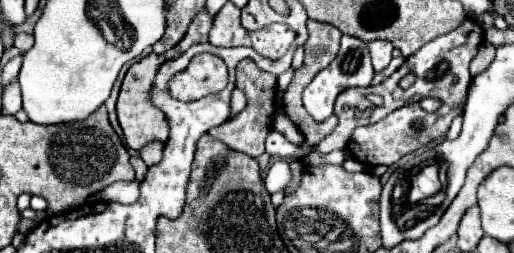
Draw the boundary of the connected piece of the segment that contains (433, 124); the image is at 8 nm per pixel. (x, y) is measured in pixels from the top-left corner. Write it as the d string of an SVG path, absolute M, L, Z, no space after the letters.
M410 103L410 105L402 107L402 109L386 115L378 123L358 127L352 133L352 139L350 139L348 147L350 147L352 155L354 155L354 159L362 161L364 165L370 165L370 167L374 167L374 165L392 165L400 157L404 157L406 153L416 151L420 147L426 147L436 137L446 135L452 119L456 115L462 115L462 111L464 111L464 107L446 107L446 105L442 105L438 111L428 113L418 103Z

